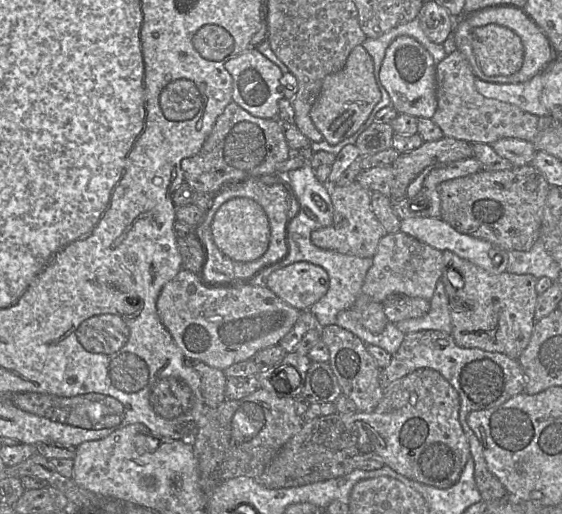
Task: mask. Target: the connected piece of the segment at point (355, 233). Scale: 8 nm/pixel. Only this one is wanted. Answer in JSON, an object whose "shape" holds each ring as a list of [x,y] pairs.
{"shape":[[[354,181],[347,186],[329,184],[328,193],[333,205],[333,222],[330,226],[314,230],[312,243],[322,249],[362,258],[372,258],[380,239],[387,234],[371,207],[371,192]]]}

